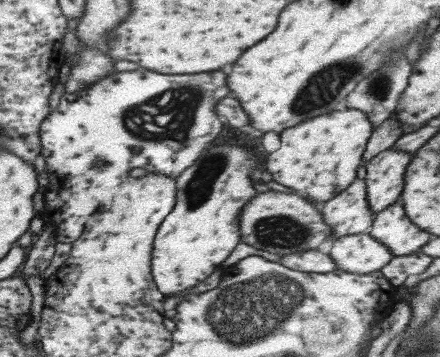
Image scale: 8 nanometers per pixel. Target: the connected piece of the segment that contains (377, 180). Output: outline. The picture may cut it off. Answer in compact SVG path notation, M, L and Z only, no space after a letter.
M392 147L372 157L366 167L366 201L368 209L376 217L384 209L392 207L404 189L404 169L408 169L412 155L394 151Z

